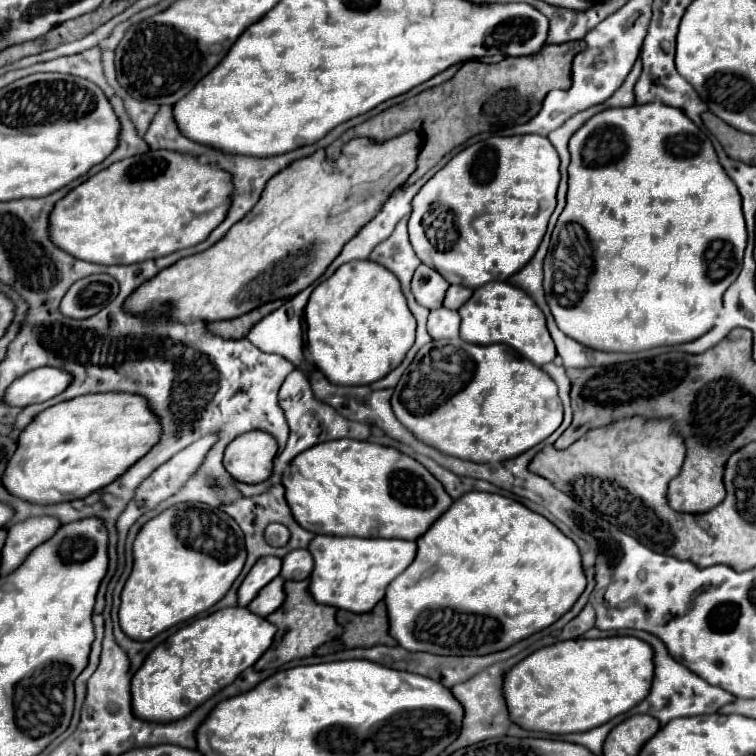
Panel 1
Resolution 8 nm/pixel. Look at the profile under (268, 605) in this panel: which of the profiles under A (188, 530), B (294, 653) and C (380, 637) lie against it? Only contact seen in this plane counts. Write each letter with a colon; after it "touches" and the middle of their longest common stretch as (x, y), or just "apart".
A: apart
B: touches (283, 600)
C: apart

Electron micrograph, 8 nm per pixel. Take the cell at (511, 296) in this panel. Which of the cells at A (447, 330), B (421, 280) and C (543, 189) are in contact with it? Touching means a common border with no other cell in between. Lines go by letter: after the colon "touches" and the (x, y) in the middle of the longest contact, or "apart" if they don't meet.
A: touches (460, 323)
B: apart
C: touches (489, 281)

